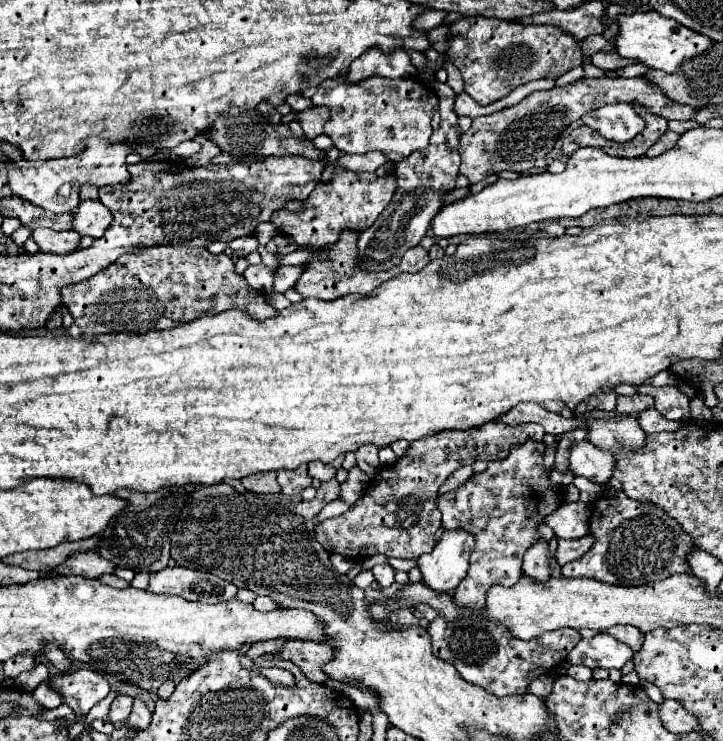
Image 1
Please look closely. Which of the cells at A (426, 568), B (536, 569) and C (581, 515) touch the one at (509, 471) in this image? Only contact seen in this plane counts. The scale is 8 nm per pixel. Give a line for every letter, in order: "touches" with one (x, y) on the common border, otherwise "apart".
A: touches (469, 554)
B: touches (527, 550)
C: touches (551, 512)

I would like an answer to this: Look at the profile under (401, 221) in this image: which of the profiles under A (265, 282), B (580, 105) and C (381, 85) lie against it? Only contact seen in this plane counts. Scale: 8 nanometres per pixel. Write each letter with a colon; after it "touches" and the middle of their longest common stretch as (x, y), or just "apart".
A: apart
B: touches (459, 155)
C: touches (416, 149)

